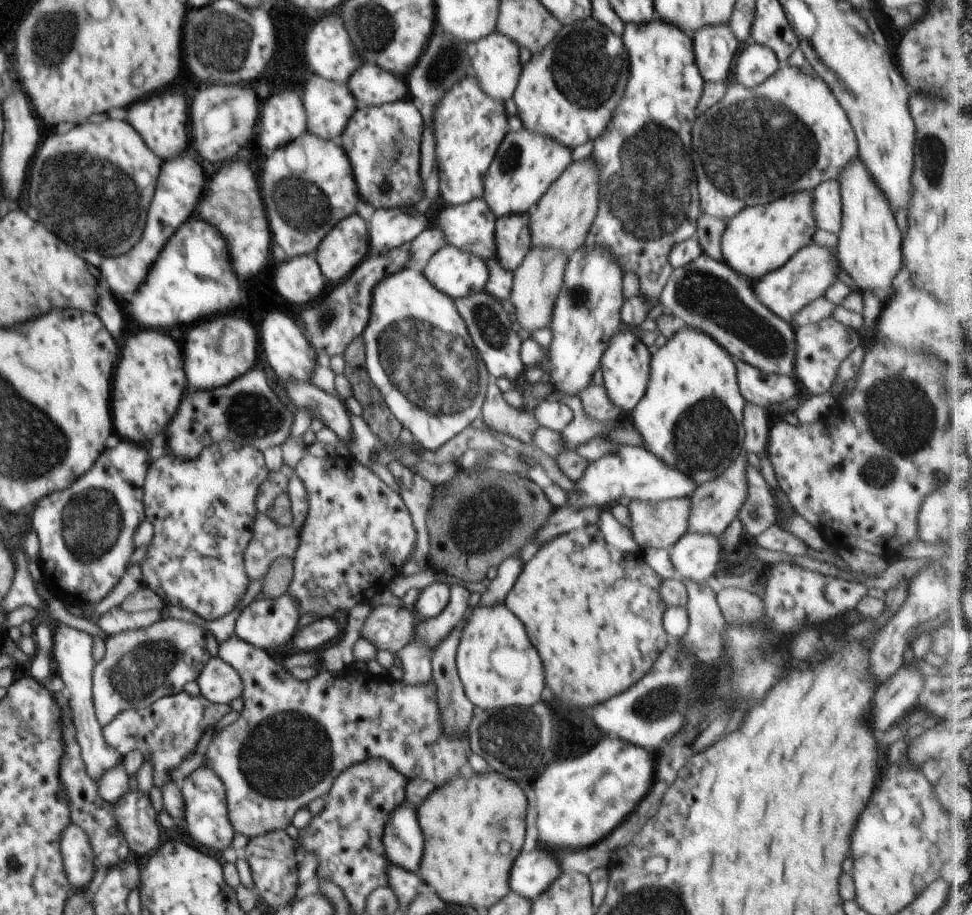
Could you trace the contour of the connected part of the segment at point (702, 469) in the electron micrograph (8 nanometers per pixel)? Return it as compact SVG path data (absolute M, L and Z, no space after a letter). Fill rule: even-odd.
M688 325L681 326L664 346L652 353L648 388L630 412L634 428L642 434L644 444L652 454L660 456L700 486L730 468L732 460L742 452L745 439L742 414L746 402L738 390L736 359L710 335Z

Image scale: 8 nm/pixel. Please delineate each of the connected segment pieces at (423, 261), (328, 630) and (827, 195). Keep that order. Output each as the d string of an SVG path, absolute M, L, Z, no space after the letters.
M429 226L421 232L411 243L411 259L408 267L421 270L425 269L430 257L441 248L448 246L447 240L438 227Z
M324 617L313 621L303 630L297 630L293 644L303 651L318 650L325 642L339 639L340 636L343 636L343 632L338 627L338 621L333 617Z
M838 180L819 184L813 192L813 213L817 228L834 234L841 231L843 206Z

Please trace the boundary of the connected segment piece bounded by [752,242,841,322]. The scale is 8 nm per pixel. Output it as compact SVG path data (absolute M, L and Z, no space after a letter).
M814 242L800 249L790 260L780 268L769 272L761 279L753 282L756 296L770 308L776 316L792 322L793 316L801 311L809 302L824 296L825 292L837 280L838 270L841 269L837 250L817 245Z

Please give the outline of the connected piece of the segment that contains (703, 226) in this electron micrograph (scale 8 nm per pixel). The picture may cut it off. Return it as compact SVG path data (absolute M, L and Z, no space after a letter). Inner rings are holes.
M701 211L697 218L696 240L704 253L710 258L724 263L721 251L721 238L726 230L728 220L706 214Z

